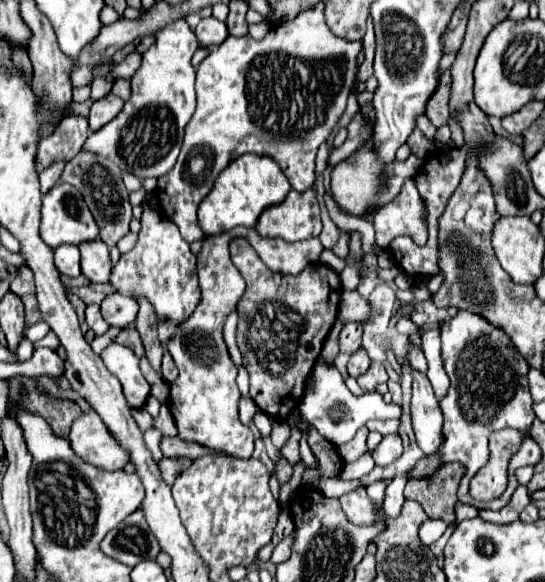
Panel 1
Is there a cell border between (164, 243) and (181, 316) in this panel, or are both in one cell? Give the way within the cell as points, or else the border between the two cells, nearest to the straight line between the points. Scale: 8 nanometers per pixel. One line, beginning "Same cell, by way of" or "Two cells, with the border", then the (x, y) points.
Same cell, by way of (173, 278)

